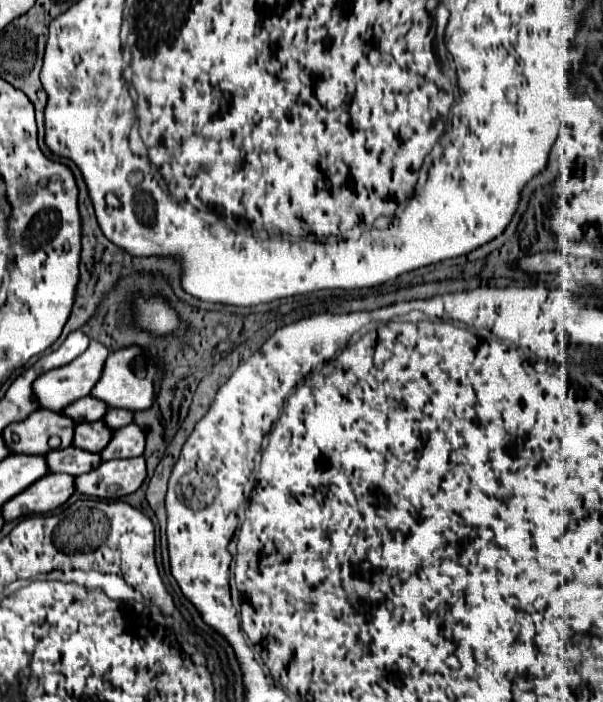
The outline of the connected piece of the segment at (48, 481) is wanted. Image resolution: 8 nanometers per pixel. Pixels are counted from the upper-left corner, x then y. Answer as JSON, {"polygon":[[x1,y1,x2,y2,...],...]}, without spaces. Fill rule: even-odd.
{"polygon":[[63,473,59,475,45,475,43,479,35,481,29,489,15,495,7,501,1,511,7,521,27,517,27,515,45,515,67,503,67,499,75,493,75,479]]}

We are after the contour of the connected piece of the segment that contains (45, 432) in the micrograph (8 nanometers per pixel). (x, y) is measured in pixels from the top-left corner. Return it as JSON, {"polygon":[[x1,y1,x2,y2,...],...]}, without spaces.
{"polygon":[[37,409,23,421,9,425,3,431,3,439,7,441,13,453,25,455,47,455,51,451,49,439,57,435,61,439,61,449,71,447,75,433,75,421,65,413,51,409]]}

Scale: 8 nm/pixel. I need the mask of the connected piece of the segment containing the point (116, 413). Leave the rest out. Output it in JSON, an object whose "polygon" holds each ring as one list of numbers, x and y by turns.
{"polygon":[[109,409,103,421,107,423,107,427,119,429,119,427,125,427,125,425,133,423,133,411,127,411,127,409]]}

